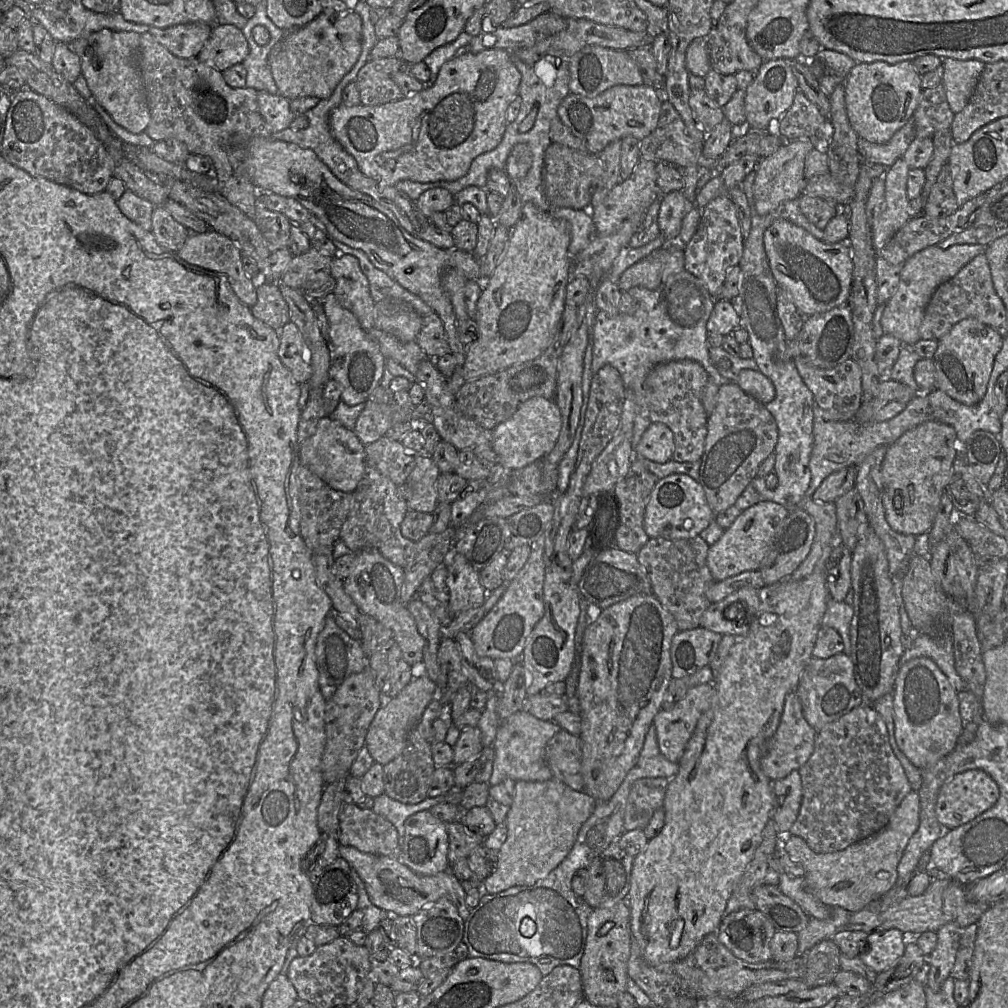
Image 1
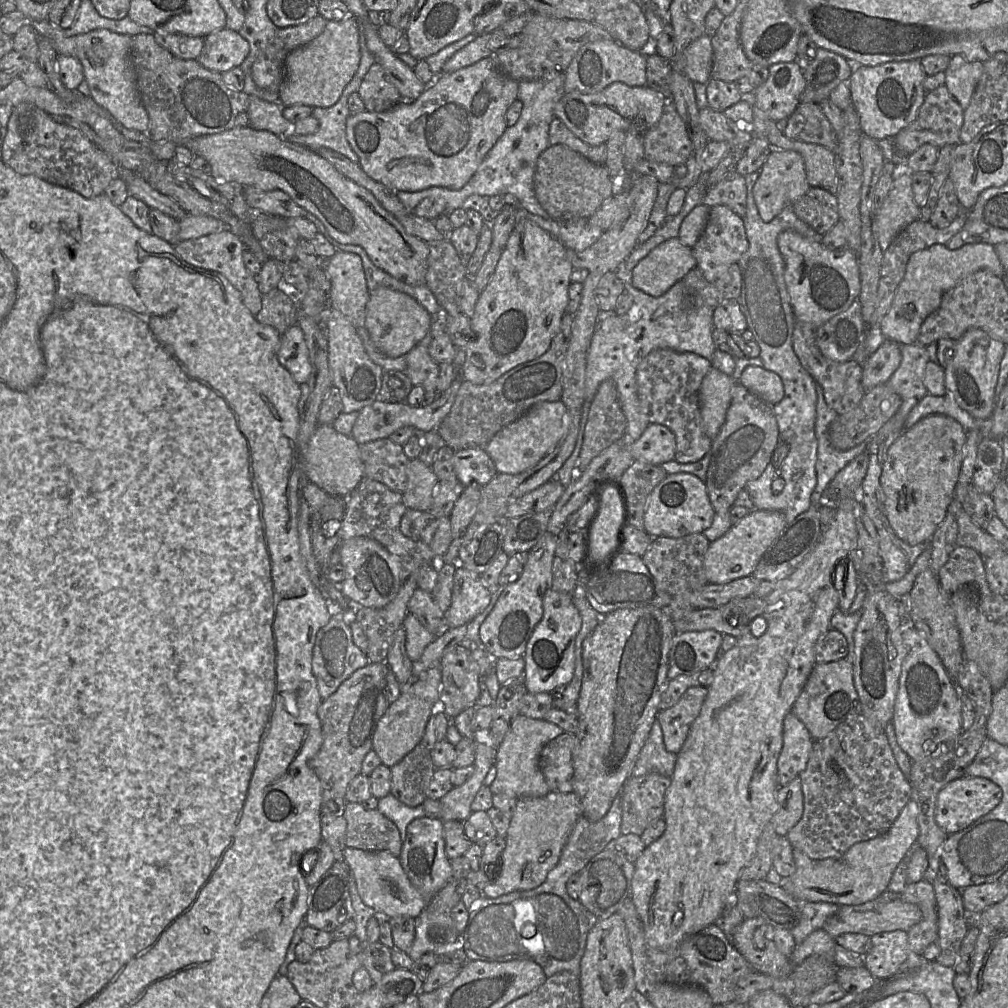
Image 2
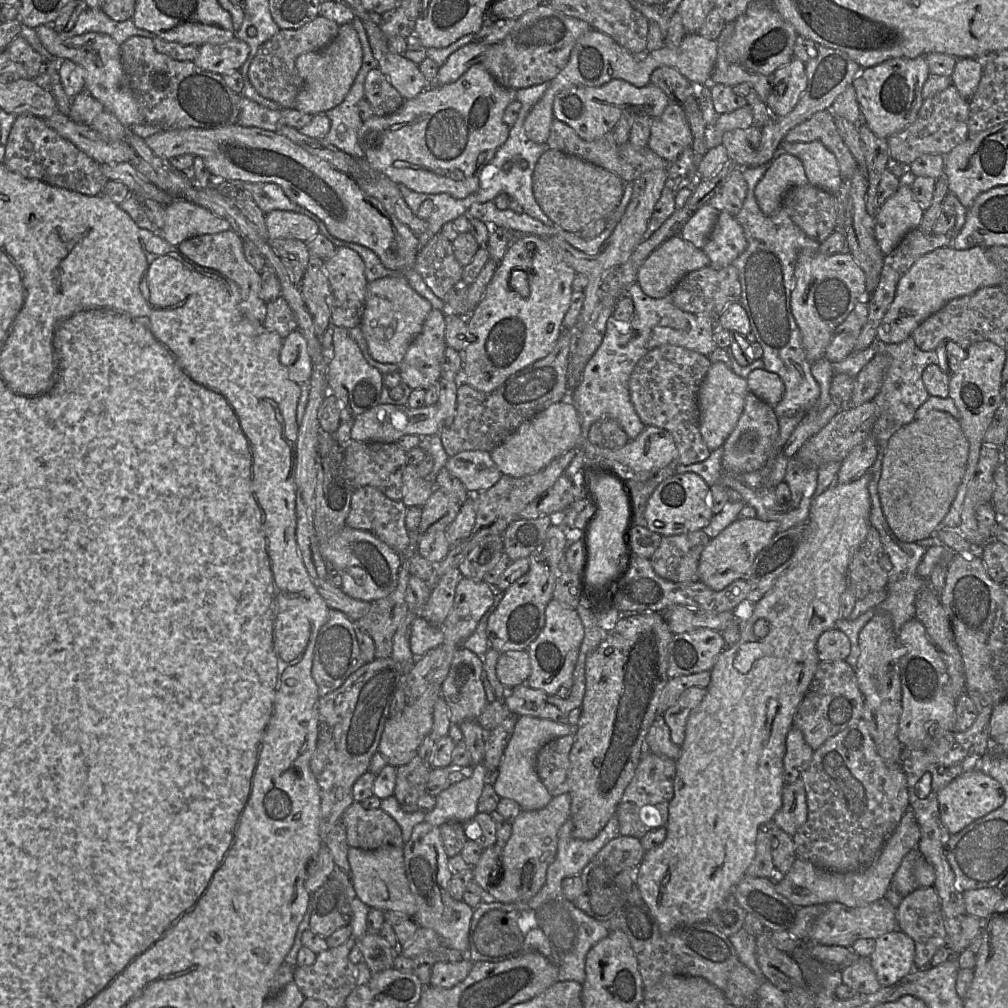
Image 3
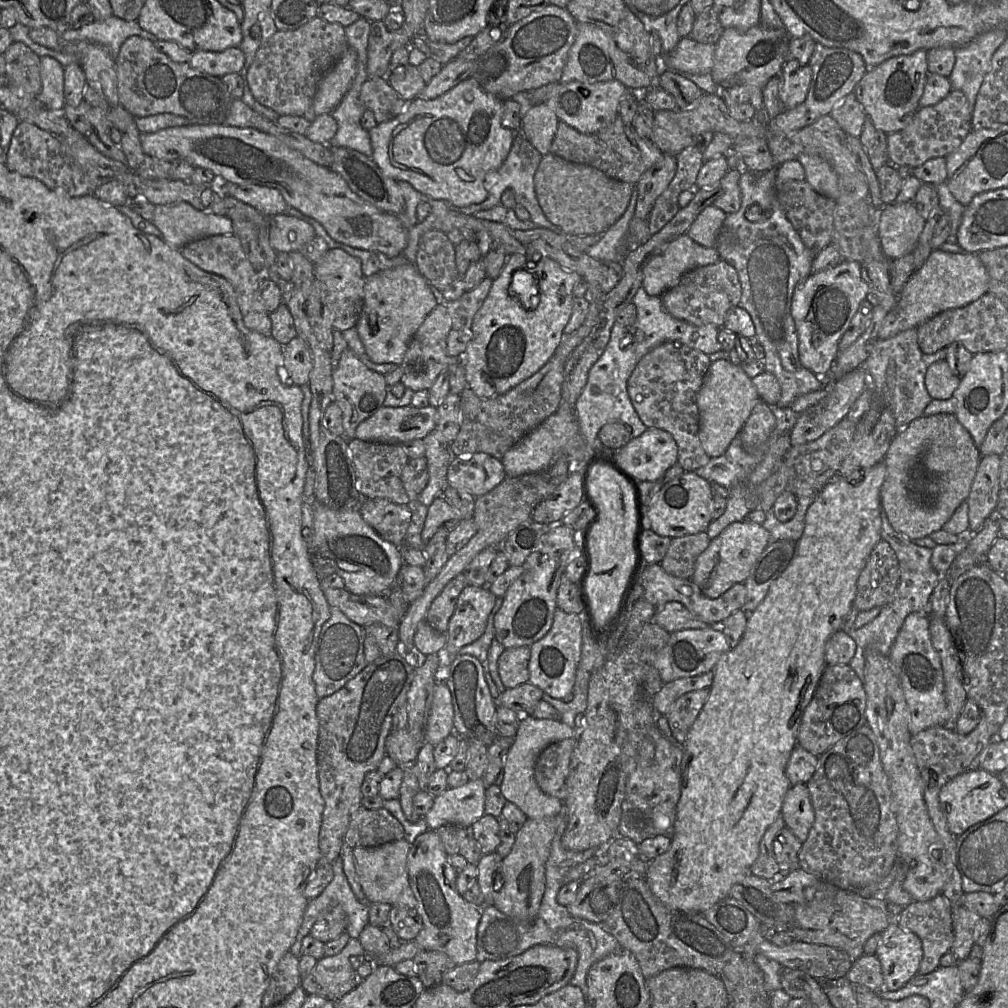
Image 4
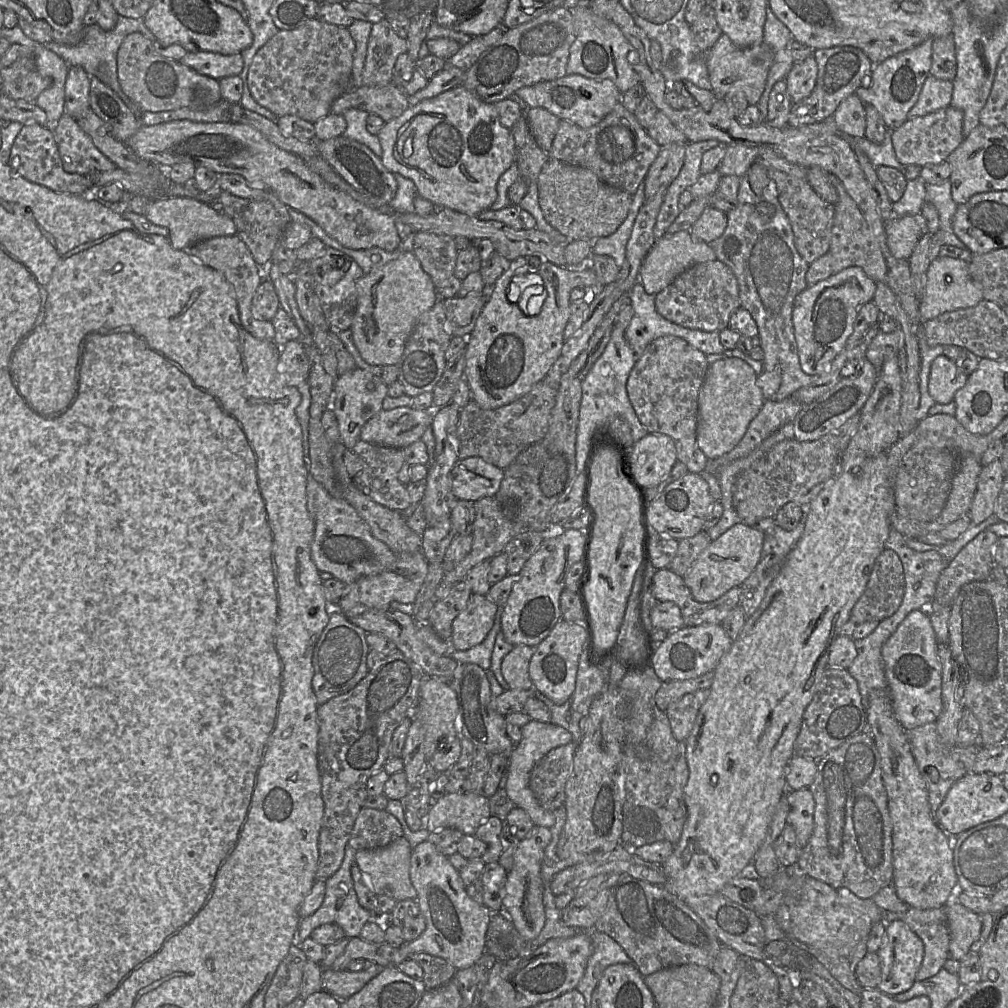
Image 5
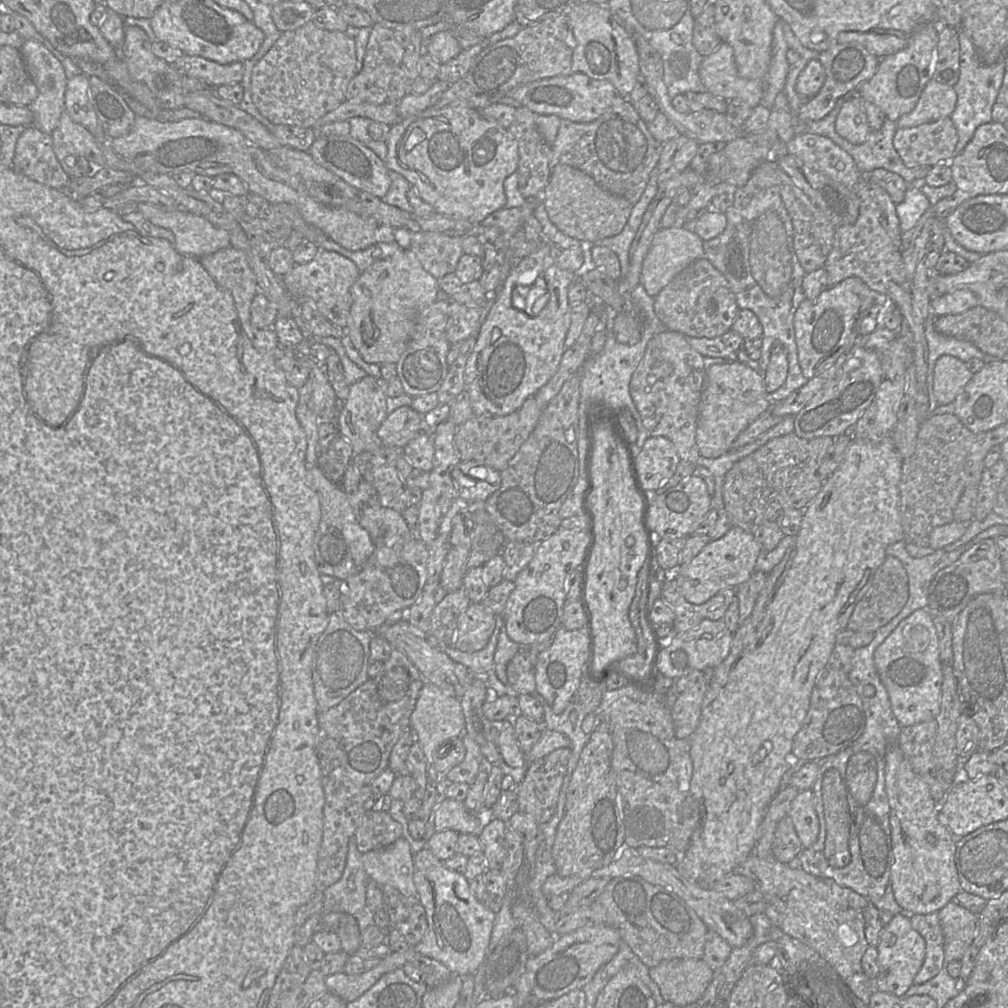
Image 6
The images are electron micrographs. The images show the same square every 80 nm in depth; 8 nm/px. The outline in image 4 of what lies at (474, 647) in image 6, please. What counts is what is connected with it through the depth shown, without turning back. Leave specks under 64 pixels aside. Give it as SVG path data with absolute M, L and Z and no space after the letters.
M466 585L461 591L446 633L442 670L447 670L459 650L476 641L485 631L496 596L488 587Z

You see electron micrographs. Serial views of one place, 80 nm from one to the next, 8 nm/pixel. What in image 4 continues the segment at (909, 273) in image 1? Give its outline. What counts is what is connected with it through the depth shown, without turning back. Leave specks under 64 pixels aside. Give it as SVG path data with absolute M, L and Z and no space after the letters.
M932 250L925 263L913 272L902 287L897 304L882 321L878 338L891 338L900 332L919 327L945 310L966 306L988 292L988 284L989 276L978 254Z

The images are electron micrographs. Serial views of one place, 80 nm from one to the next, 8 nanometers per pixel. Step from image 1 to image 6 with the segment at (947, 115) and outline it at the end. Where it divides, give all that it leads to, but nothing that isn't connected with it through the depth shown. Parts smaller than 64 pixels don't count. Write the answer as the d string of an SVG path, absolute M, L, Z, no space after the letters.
M950 117L911 128L898 128L893 145L908 168L948 164L958 142Z

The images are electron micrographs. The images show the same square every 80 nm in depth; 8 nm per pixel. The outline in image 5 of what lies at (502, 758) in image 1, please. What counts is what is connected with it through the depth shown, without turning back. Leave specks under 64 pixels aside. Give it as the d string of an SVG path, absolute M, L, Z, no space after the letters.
M531 719L522 727L522 738L519 743L515 744L508 756L507 781L504 788L514 804L527 812L534 825L550 828L555 823L555 815L554 812L544 809L534 796L529 787L530 772L534 764L550 750L568 744L571 741L572 734L565 728L551 722L540 722Z

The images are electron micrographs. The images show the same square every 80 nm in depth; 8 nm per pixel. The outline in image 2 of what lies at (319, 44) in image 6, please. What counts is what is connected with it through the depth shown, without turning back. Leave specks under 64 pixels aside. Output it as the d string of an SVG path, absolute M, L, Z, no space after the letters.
M317 15L303 24L279 28L252 65L251 73L255 84L278 93L285 77L284 63L287 55L319 36L327 23L327 19Z

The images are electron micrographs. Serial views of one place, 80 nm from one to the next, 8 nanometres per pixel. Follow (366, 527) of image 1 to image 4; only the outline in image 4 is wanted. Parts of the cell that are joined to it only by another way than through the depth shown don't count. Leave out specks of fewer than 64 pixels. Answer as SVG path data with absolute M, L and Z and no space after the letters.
M363 498L358 511L363 520L385 541L397 547L404 545L411 522L408 505L398 505L383 498Z

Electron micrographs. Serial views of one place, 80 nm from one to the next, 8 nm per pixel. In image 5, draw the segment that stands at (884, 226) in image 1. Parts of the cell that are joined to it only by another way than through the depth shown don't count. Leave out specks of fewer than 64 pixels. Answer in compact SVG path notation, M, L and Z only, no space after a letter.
M921 215L893 217L885 223L887 245L891 254L897 259L908 260L921 236L927 231Z

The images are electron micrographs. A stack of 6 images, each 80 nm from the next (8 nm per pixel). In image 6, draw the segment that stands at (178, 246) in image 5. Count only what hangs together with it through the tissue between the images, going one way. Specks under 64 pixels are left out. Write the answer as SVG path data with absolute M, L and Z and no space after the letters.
M140 202L138 212L152 224L172 231L174 248L181 255L200 259L230 246L230 236L226 230L183 209L168 211Z

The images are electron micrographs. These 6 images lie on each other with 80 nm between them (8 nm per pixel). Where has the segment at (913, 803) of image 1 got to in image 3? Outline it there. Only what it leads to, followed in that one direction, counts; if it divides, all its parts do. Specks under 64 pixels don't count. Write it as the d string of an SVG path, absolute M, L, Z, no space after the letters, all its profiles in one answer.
M909 808L895 832L885 842L875 861L867 868L854 872L837 872L817 867L810 861L797 857L789 871L784 874L781 881L774 884L774 887L797 908L829 902L839 902L850 907L865 906L885 897L903 858L912 849L918 848L920 838L920 826L915 814Z

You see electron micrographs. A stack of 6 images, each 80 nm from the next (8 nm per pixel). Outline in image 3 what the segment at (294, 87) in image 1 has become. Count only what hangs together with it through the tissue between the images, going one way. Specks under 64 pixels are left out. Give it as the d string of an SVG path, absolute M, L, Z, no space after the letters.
M341 25L338 34L327 47L317 52L301 54L295 65L303 80L303 87L296 96L294 108L313 116L341 104L362 65L362 47L353 25Z

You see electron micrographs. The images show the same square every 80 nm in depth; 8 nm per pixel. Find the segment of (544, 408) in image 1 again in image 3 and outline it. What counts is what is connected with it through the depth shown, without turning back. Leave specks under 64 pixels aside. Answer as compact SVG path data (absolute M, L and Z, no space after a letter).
M569 399L554 403L523 422L490 457L502 475L520 478L539 472L569 450L583 450L580 416Z

